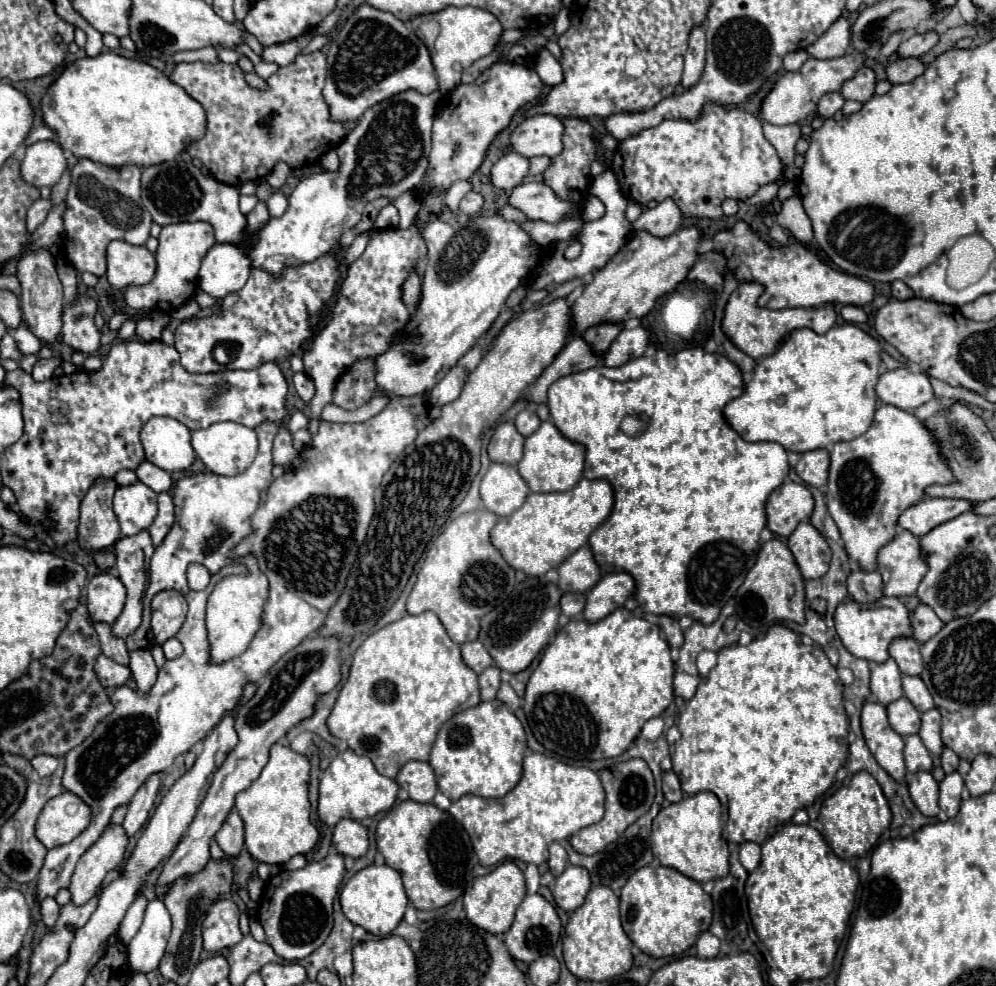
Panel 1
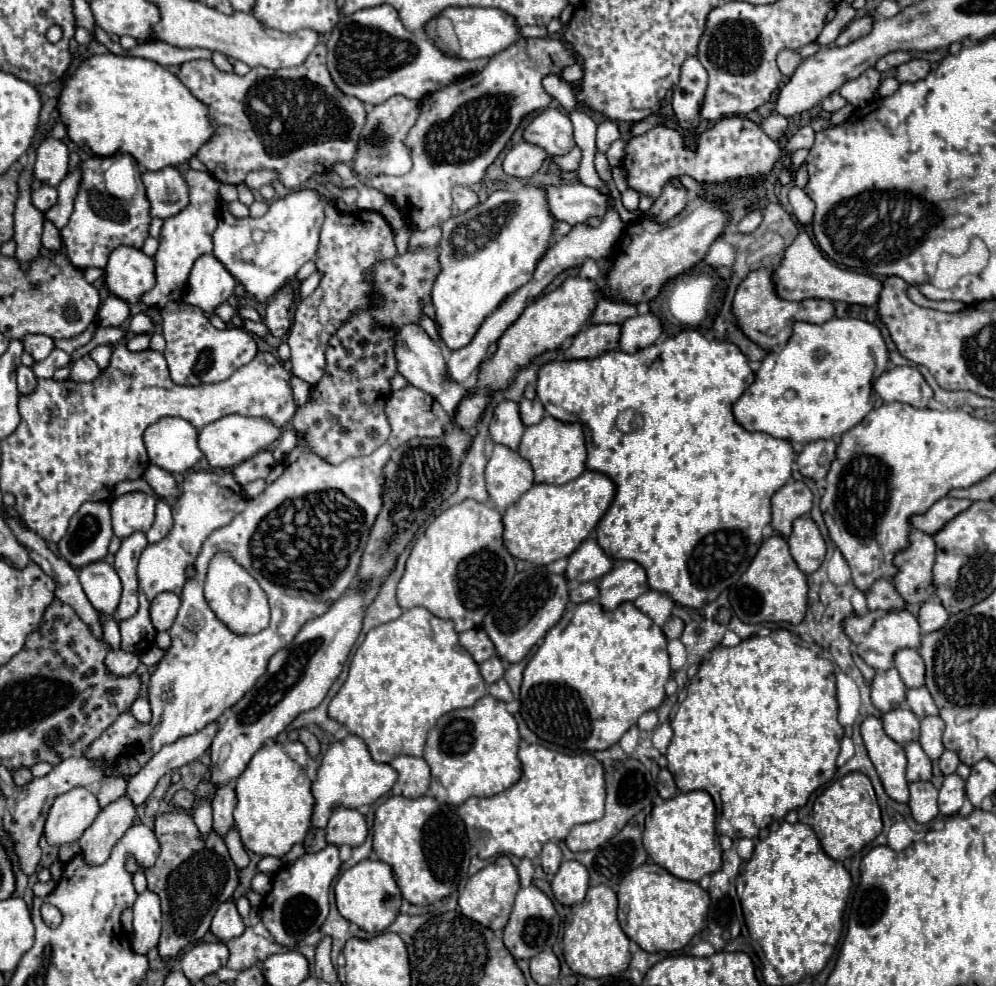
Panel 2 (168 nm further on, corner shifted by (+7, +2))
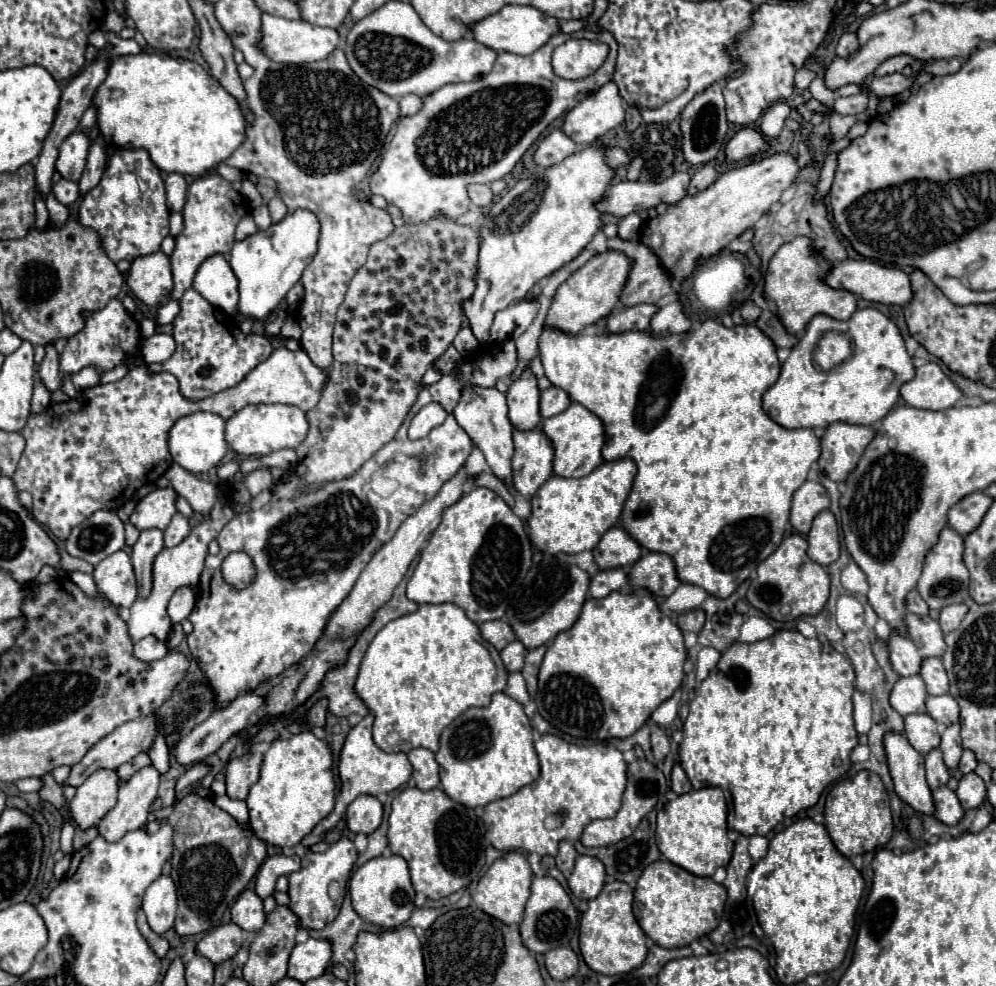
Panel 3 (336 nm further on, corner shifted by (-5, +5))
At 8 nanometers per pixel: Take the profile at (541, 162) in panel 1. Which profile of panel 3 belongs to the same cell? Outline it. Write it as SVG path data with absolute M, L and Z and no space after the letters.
M608 147L608 155L604 155L604 161L608 163L608 167L616 169L618 179L624 179L622 173L624 173L628 161L630 161L630 155L624 149L620 149L620 147Z

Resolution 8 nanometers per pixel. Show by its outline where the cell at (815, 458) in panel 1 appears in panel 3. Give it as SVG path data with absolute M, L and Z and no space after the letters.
M832 423L826 427L822 437L822 453L818 459L820 471L832 481L844 481L846 475L856 467L866 445L872 441L876 431L864 425Z

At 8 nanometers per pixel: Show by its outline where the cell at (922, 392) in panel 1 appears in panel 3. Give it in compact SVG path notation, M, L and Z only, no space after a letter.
M926 363L916 369L914 379L900 387L900 397L912 407L940 411L956 405L962 393L936 363Z

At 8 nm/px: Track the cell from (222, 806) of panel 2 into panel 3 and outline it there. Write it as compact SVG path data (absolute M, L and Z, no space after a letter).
M248 753L240 759L232 759L228 763L228 773L226 773L226 787L228 787L228 797L230 799L246 799L248 791L258 779L260 773L260 763L262 763L262 753Z

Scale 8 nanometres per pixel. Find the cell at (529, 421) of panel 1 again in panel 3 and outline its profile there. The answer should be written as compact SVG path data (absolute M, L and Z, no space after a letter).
M550 387L550 389L540 393L540 415L544 419L562 413L568 405L570 405L568 395L562 389L558 389L558 387Z

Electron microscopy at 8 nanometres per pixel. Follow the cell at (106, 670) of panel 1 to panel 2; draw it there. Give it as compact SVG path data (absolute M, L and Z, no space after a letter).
M110 650L106 656L106 666L118 676L128 676L140 666L140 656L124 650Z

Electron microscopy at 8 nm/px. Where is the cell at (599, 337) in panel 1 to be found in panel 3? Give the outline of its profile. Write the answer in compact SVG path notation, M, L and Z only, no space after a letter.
M620 237L608 239L610 251L620 251L632 259L632 269L628 281L620 293L620 303L632 307L638 303L654 305L660 297L672 291L670 277L660 267L658 257L644 247L640 241L624 241Z

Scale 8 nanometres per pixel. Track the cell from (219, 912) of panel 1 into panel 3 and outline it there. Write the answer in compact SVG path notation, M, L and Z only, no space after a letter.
M246 889L232 905L232 923L236 923L244 931L260 931L264 925L264 911L262 911L262 899L252 891Z

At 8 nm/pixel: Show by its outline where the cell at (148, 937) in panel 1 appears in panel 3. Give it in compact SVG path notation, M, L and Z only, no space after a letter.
M158 877L144 893L142 909L154 933L164 935L174 927L176 917L176 887L170 877Z

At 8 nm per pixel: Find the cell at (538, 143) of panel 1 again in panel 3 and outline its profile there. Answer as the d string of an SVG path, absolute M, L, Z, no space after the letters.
M610 81L570 109L564 115L560 129L576 145L584 147L620 123L624 123L624 105L618 87Z

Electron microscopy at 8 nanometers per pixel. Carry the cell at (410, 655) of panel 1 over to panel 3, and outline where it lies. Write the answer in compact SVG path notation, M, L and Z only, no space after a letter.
M452 603L420 605L418 611L394 619L378 631L362 659L356 691L360 691L360 699L368 703L368 711L374 715L374 743L382 751L408 753L424 747L436 753L442 729L468 707L486 707L494 693L504 691L506 675L502 661L494 661L492 649L480 637L478 625L460 607Z

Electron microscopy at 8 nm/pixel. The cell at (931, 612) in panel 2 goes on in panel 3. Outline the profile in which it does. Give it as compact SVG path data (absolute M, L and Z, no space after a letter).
M954 603L954 605L948 605L940 611L940 617L938 617L938 623L942 627L944 633L950 633L954 631L960 621L964 619L964 615L968 613L968 605L966 603Z

